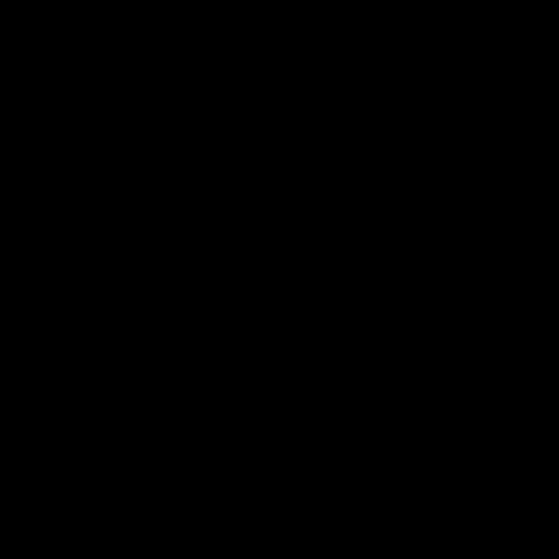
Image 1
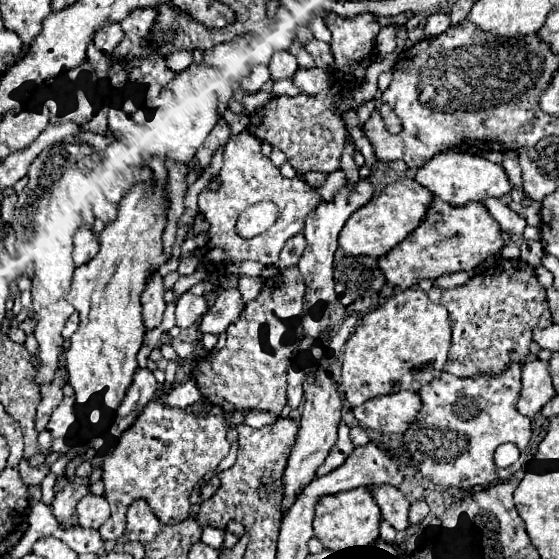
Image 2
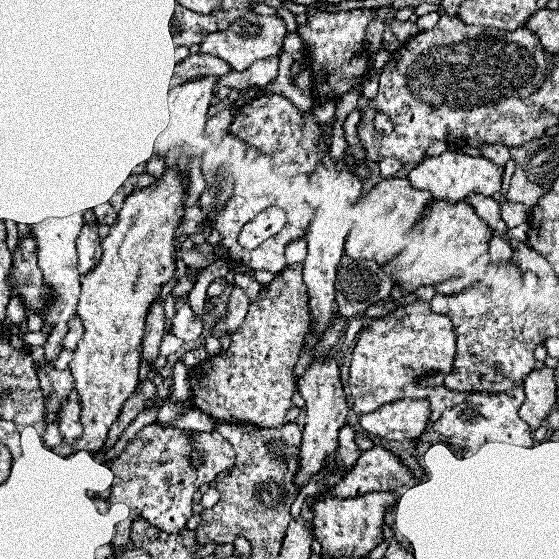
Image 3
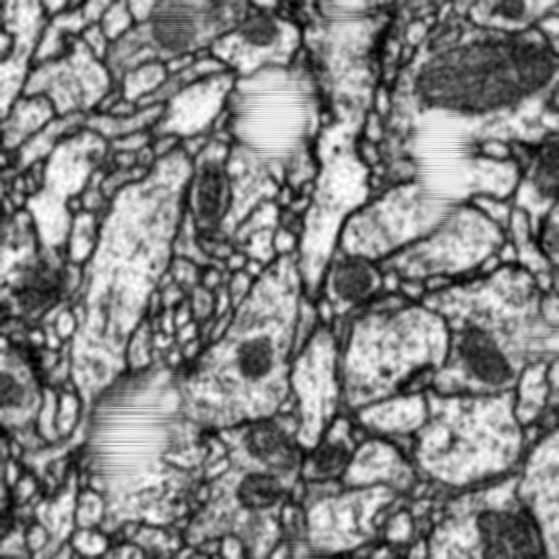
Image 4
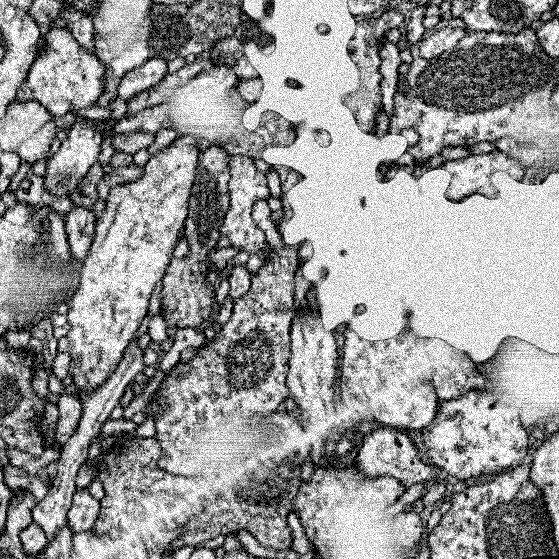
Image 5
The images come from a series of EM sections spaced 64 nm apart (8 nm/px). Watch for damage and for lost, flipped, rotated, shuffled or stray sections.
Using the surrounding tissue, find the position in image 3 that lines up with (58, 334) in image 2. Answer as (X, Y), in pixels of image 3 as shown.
(61, 342)

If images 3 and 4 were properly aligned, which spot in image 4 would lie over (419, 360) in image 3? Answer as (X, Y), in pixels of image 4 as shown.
(411, 356)

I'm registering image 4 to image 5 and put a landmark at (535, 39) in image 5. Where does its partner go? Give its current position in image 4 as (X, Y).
(540, 35)

